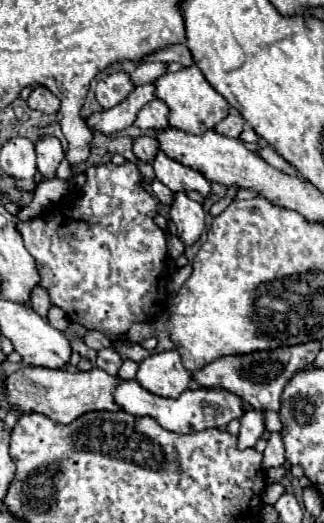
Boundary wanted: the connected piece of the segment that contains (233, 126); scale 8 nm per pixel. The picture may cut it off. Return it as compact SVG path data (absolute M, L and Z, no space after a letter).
M230 112L222 122L216 124L214 130L218 134L228 136L228 138L238 138L240 132L242 132L242 128L244 128L244 118L238 112Z

